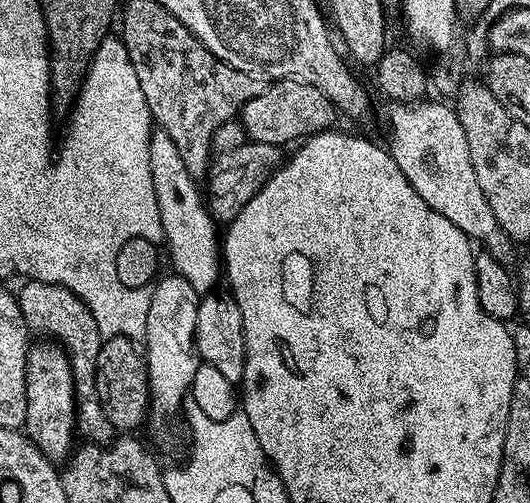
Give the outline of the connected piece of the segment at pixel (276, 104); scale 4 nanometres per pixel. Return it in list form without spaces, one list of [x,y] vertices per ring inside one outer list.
[[[277,80],[268,83],[267,89],[257,98],[245,102],[241,113],[241,125],[248,141],[271,143],[278,146],[294,145],[308,136],[328,131],[337,117],[335,103],[317,86],[303,84],[300,80]]]

